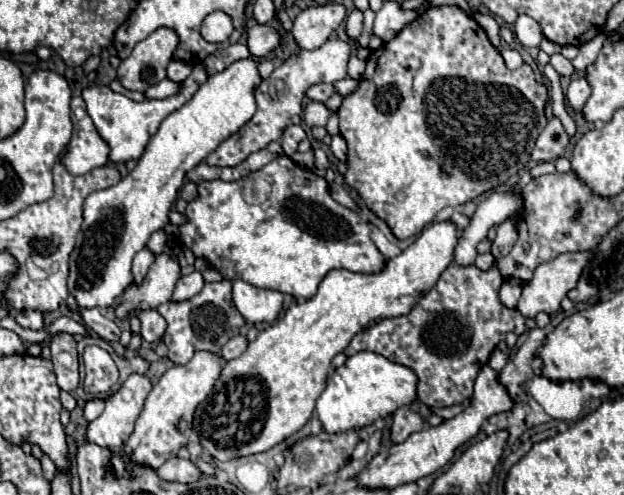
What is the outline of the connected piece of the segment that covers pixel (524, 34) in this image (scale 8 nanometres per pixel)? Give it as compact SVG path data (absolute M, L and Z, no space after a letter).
M519 16L515 22L515 36L521 40L525 47L539 47L544 38L541 27L529 16Z

